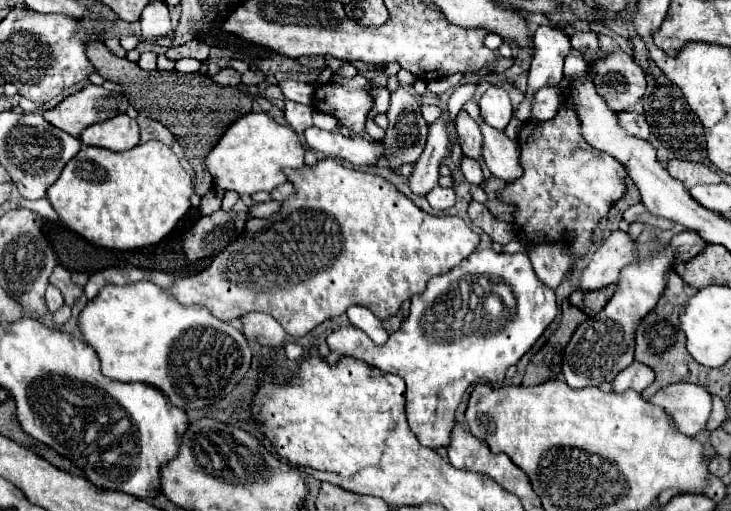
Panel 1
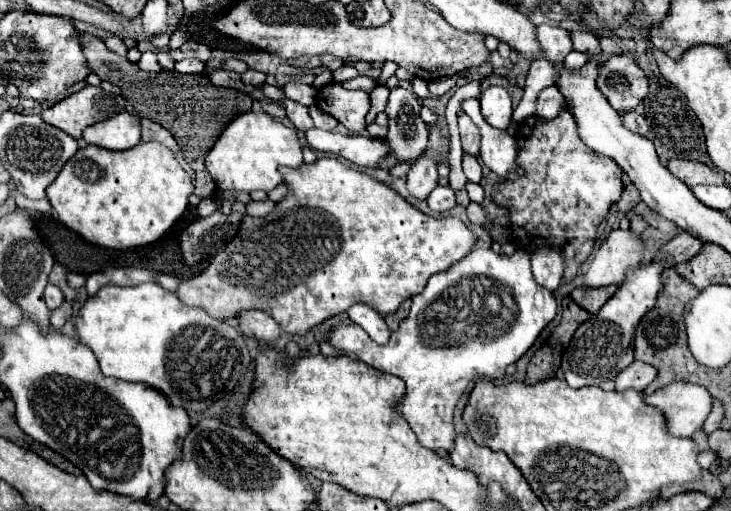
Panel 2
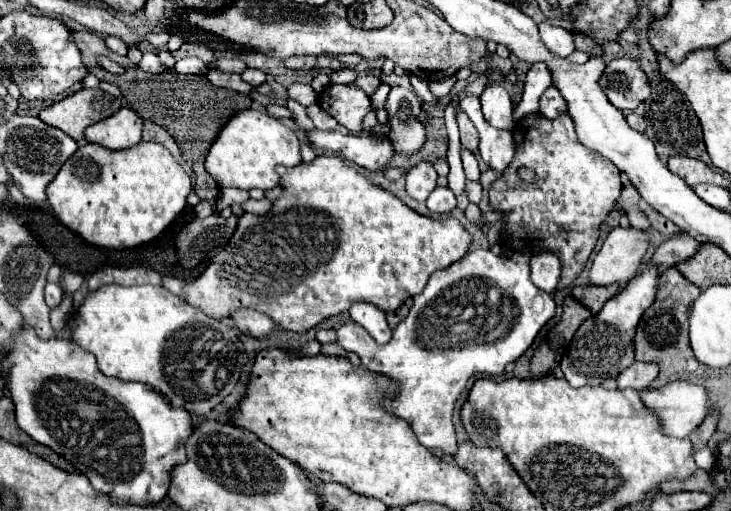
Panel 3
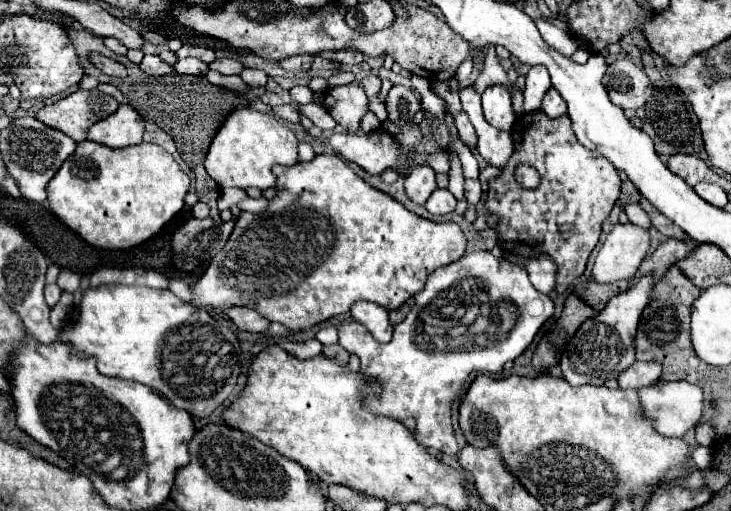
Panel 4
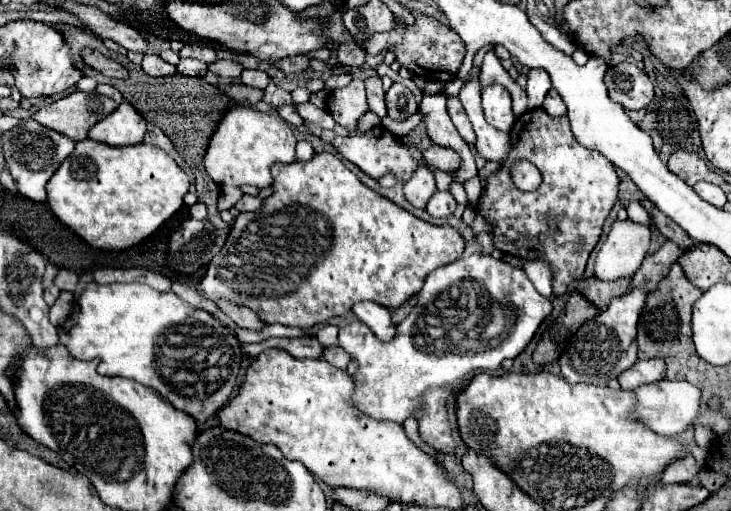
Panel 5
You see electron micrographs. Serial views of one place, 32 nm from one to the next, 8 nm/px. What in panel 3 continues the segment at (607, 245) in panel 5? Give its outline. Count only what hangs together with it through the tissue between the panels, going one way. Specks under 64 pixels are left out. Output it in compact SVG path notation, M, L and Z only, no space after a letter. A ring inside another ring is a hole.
M616 226L610 230L598 256L594 258L588 282L614 284L628 282L642 264L648 250L648 234L632 226Z

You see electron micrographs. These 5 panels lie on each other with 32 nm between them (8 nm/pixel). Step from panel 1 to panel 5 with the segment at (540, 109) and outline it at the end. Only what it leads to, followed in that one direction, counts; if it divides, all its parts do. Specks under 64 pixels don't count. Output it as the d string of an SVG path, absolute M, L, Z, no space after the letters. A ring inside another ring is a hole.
M552 88L544 100L544 110L550 114L550 116L562 116L566 114L566 104L562 102L560 94Z

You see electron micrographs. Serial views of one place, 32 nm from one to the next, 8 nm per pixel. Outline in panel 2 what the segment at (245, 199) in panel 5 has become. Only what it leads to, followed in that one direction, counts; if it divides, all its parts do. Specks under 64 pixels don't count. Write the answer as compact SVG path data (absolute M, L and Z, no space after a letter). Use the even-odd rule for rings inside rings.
M262 200L262 202L248 202L246 204L246 212L252 214L252 216L266 216L270 210L274 208L274 202L272 200Z

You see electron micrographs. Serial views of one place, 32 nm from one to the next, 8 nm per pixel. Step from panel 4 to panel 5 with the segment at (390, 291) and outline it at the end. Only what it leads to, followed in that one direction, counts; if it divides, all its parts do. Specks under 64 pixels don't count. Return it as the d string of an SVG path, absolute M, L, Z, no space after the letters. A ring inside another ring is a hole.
M322 152L322 154L314 154L312 160L308 162L292 162L292 164L274 164L272 166L272 196L264 200L262 208L258 212L244 212L238 214L232 222L230 234L226 244L222 246L222 250L212 258L212 264L208 266L206 276L202 278L202 282L198 284L198 290L204 294L204 298L208 300L218 300L218 298L228 298L240 306L248 306L250 310L254 310L258 314L258 318L264 324L284 324L284 326L296 326L296 328L312 328L314 324L326 324L330 318L334 316L342 316L346 314L354 304L362 302L362 300L372 300L376 304L382 304L390 310L398 308L400 304L404 304L410 296L418 294L424 286L426 276L436 270L438 266L446 266L454 260L458 260L462 256L464 250L464 240L462 236L452 228L452 226L434 226L428 224L416 216L412 216L410 212L402 210L400 206L396 206L394 202L390 202L388 198L382 198L380 194L376 194L374 190L366 188L354 172L350 172L336 154L330 152Z

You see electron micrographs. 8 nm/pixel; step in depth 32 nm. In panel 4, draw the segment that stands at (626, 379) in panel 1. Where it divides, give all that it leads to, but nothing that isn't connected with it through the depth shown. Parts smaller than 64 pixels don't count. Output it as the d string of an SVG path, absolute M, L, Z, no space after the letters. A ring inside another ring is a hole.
M656 360L650 362L634 362L628 370L624 370L618 376L618 384L620 388L642 388L642 386L650 386L654 382L658 382L662 376L662 364Z

